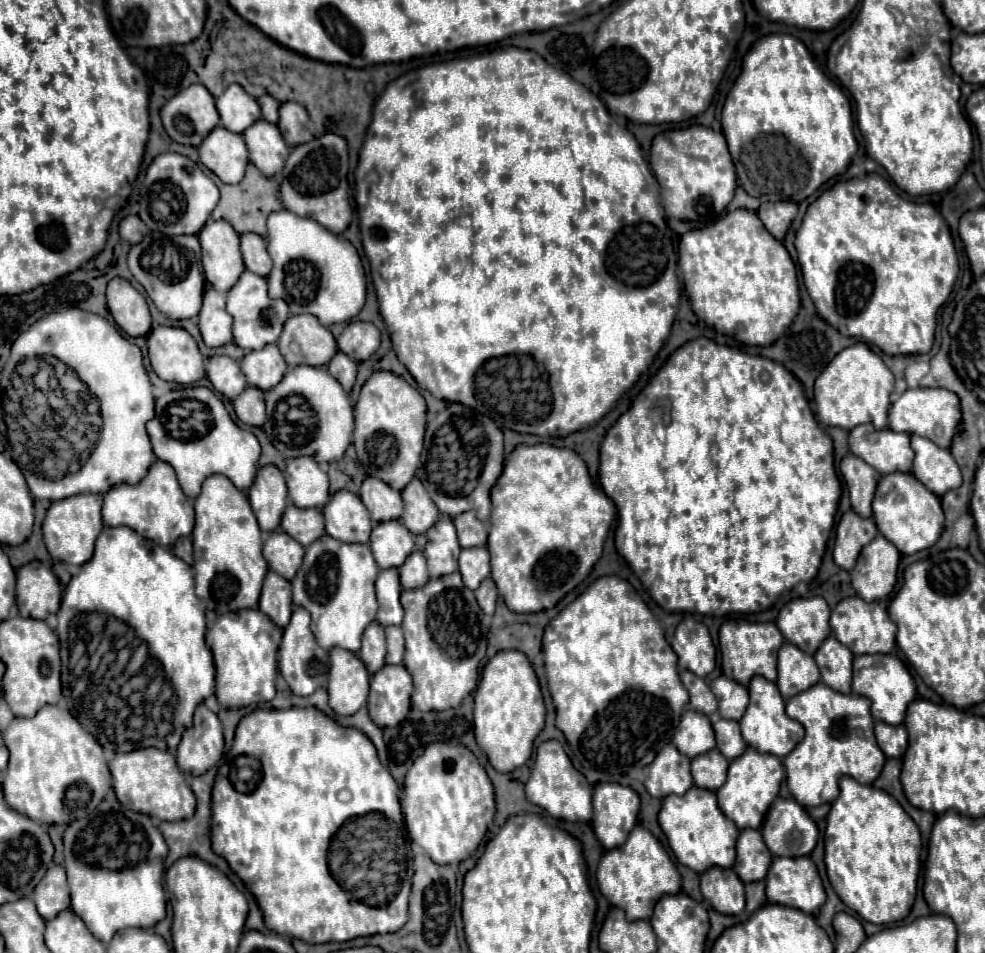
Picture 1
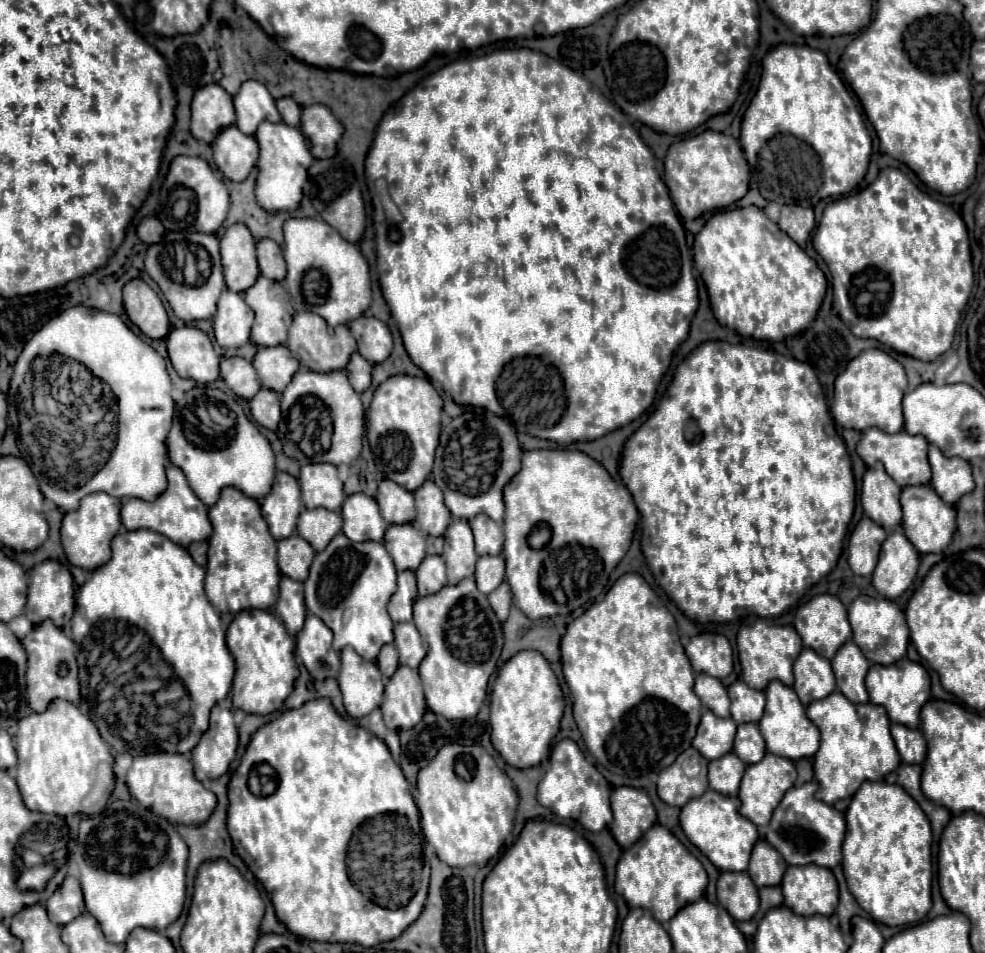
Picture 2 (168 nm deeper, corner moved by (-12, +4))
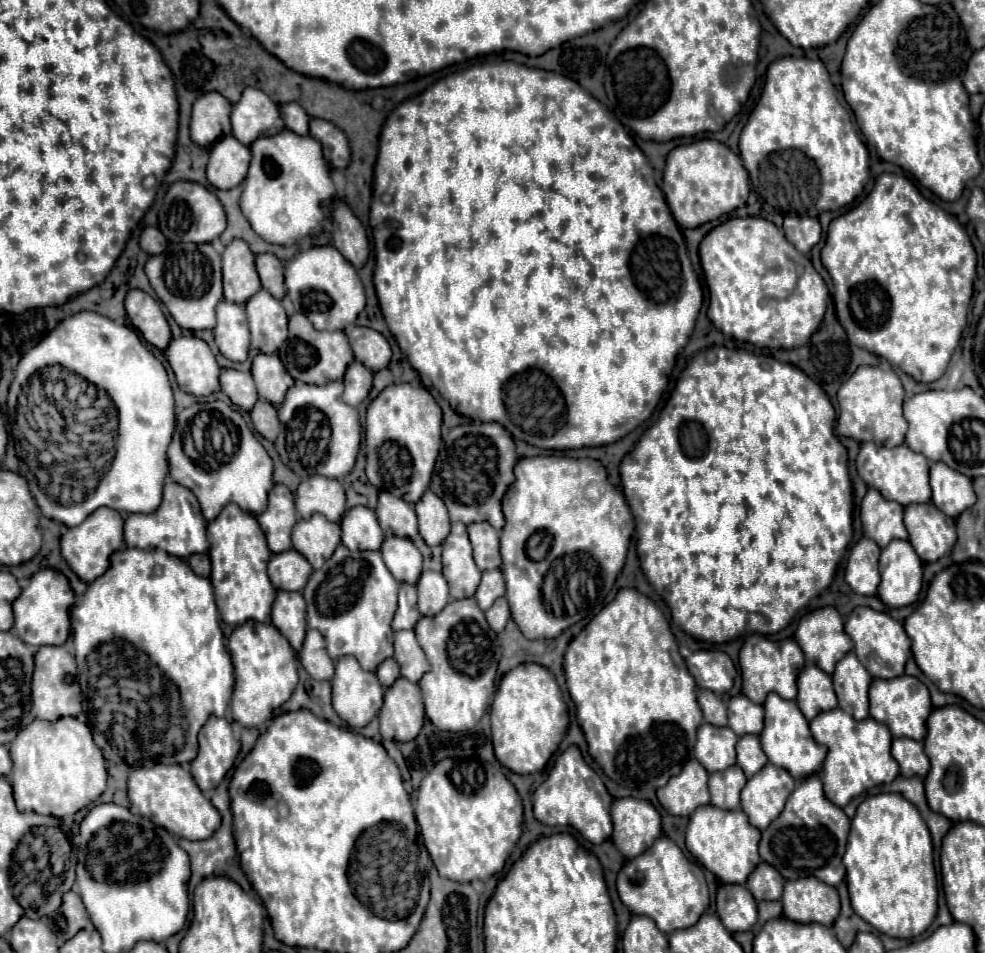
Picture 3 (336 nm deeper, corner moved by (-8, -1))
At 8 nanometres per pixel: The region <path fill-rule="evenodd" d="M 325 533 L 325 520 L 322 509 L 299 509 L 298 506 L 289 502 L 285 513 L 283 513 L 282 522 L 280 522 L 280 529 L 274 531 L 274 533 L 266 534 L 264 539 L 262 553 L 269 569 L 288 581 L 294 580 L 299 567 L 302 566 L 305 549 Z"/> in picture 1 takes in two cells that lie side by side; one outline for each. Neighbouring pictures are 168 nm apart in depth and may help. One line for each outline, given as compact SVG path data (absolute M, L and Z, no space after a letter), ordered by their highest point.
M289 502L280 522L280 530L307 549L326 533L323 511L317 508L299 509Z
M280 529L265 536L262 553L268 567L279 577L292 581L302 566L305 547Z

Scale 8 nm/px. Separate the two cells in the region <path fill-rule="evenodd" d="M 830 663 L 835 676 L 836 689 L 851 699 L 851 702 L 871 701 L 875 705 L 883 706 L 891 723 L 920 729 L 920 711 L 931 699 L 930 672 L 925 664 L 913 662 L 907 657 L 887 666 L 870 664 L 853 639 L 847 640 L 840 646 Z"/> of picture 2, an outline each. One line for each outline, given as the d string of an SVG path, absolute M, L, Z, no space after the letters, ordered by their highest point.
M850 639L843 643L830 663L835 676L836 689L851 699L851 702L868 702L865 678L871 664L859 646L856 646L855 641Z
M907 657L887 666L871 664L865 678L869 701L875 705L883 706L891 723L920 729L920 711L931 699L929 673L925 664L913 662Z

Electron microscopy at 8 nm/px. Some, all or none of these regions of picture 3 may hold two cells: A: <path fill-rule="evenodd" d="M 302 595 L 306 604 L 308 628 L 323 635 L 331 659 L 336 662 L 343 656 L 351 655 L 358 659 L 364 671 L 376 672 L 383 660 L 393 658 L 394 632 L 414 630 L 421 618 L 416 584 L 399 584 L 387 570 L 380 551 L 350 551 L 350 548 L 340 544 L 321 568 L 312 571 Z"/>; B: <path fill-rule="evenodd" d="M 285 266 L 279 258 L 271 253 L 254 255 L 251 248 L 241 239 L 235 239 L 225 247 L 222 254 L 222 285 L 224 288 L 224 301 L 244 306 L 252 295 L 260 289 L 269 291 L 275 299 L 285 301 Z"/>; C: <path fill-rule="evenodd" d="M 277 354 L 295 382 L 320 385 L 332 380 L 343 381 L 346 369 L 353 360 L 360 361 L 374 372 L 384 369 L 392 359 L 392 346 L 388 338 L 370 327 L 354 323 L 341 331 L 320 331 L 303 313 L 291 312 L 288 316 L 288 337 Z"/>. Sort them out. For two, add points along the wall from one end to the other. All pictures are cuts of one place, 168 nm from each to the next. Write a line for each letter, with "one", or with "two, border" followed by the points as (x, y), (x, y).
A: two, border (400, 584), (397, 593), (397, 605), (391, 620), (393, 632)
B: two, border (256, 256), (254, 258), (255, 270), (262, 288)
C: two, border (344, 330), (350, 345), (354, 359)

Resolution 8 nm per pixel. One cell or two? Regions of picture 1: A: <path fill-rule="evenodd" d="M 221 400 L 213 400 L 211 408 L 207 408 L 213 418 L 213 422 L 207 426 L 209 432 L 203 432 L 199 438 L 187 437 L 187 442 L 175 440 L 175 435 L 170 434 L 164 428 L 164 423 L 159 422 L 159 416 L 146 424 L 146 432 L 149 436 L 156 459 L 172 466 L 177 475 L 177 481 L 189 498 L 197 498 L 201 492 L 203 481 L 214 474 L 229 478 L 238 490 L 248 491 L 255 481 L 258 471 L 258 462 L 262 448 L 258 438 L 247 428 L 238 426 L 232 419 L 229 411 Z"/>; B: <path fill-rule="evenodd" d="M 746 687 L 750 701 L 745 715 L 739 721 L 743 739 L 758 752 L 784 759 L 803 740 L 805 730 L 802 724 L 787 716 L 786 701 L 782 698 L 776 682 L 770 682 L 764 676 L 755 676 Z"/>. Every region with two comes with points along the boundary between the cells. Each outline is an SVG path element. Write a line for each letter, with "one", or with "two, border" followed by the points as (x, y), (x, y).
A: one
B: one

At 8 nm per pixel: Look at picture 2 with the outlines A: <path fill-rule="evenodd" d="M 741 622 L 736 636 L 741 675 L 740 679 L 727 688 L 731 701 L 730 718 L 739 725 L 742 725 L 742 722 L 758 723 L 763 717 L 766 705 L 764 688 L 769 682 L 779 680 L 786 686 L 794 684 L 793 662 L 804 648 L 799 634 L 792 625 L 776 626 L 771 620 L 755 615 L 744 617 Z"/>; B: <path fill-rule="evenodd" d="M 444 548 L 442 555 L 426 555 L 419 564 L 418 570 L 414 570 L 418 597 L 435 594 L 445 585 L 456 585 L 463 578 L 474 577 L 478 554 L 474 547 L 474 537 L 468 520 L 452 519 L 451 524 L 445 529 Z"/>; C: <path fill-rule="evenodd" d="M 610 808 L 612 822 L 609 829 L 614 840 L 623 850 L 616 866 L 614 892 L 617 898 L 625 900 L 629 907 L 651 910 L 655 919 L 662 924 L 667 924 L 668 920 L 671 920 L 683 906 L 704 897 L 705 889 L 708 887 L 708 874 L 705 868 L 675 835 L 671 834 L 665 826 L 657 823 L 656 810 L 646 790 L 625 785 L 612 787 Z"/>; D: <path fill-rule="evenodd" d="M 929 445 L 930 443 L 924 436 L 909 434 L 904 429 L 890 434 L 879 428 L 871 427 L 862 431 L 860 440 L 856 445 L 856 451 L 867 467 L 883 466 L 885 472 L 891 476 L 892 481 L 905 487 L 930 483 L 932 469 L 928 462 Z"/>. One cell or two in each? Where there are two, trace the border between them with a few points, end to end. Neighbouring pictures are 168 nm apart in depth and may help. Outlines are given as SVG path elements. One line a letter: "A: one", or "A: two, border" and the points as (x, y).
A: two, border (740, 679), (751, 687), (763, 691)
B: two, border (442, 555), (445, 570), (448, 584)
C: two, border (656, 823), (639, 837), (623, 850)
D: one

